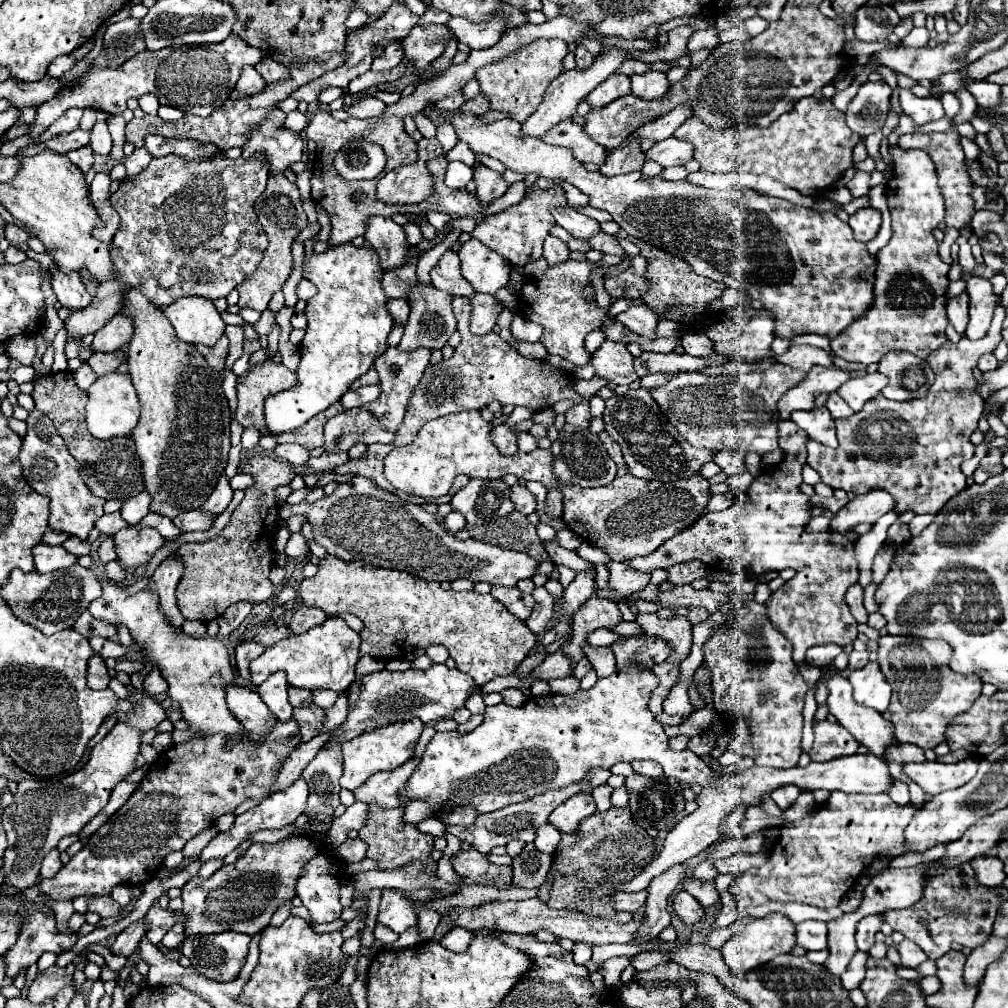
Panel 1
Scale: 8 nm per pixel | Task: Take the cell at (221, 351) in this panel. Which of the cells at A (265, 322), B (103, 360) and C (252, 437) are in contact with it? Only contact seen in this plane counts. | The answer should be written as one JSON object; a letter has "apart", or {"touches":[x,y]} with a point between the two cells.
{"A":"apart","B":"apart","C":"apart"}

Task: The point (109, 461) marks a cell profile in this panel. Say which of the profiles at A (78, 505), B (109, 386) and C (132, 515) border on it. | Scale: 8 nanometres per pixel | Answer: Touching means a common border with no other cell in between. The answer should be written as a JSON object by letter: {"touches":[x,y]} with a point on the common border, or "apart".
{"A":{"touches":[70,454]},"B":{"touches":[87,426]},"C":{"touches":[133,495]}}

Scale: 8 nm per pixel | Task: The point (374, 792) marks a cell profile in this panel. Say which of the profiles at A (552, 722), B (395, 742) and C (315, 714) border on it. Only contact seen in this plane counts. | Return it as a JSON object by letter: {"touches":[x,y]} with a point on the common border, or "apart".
{"A":{"touches":[405,782]},"B":{"touches":[382,771]},"C":"apart"}

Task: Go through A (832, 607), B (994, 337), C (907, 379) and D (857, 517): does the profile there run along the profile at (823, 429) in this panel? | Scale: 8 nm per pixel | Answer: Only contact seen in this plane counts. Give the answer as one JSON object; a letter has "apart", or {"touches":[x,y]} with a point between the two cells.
{"A":{"touches":[801,428]},"B":{"touches":[824,443]},"C":"apart","D":"apart"}

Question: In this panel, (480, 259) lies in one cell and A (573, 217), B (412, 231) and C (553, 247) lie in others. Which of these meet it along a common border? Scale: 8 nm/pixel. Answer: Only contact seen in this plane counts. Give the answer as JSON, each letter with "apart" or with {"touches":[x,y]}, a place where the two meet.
{"A":"apart","B":"apart","C":"apart"}

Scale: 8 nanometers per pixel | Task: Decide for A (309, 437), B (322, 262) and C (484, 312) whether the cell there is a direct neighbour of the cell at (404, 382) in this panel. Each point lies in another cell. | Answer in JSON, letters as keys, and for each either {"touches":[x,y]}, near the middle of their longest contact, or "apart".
{"A":{"touches":[325,422]},"B":{"touches":[378,355]},"C":"apart"}

